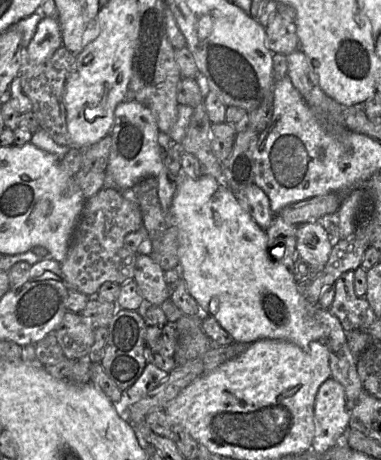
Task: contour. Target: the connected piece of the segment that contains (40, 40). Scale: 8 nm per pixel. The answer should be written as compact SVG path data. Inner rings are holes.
M44 17L25 49L25 60L32 64L46 62L63 45L60 24L56 18Z

